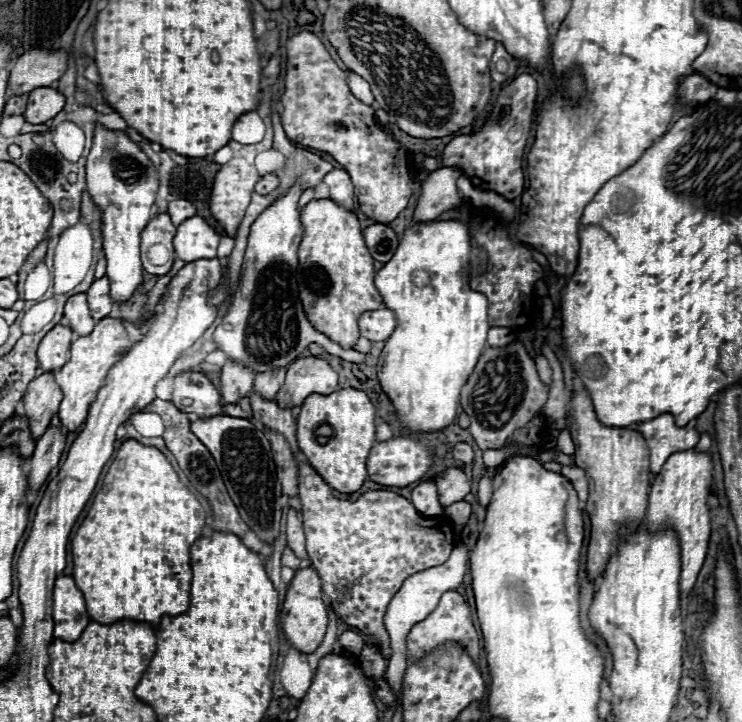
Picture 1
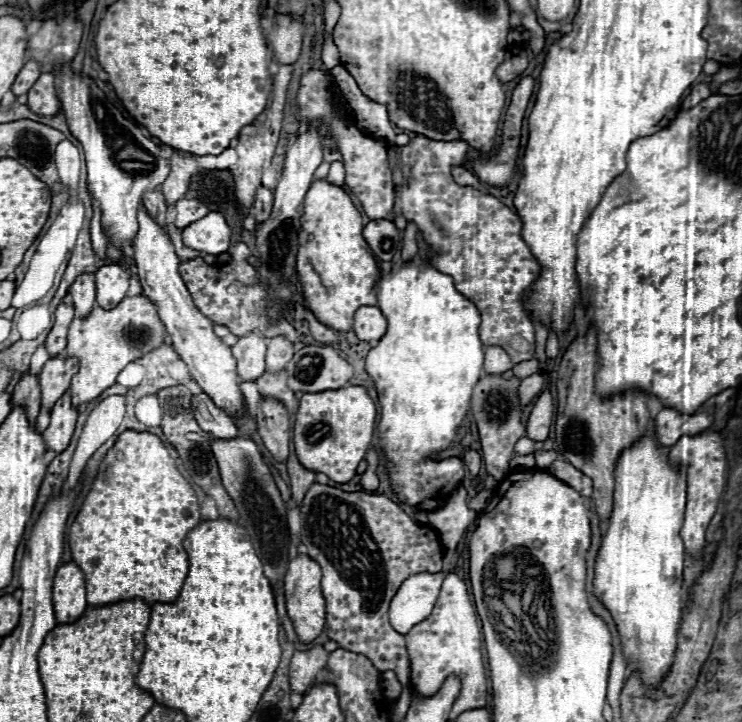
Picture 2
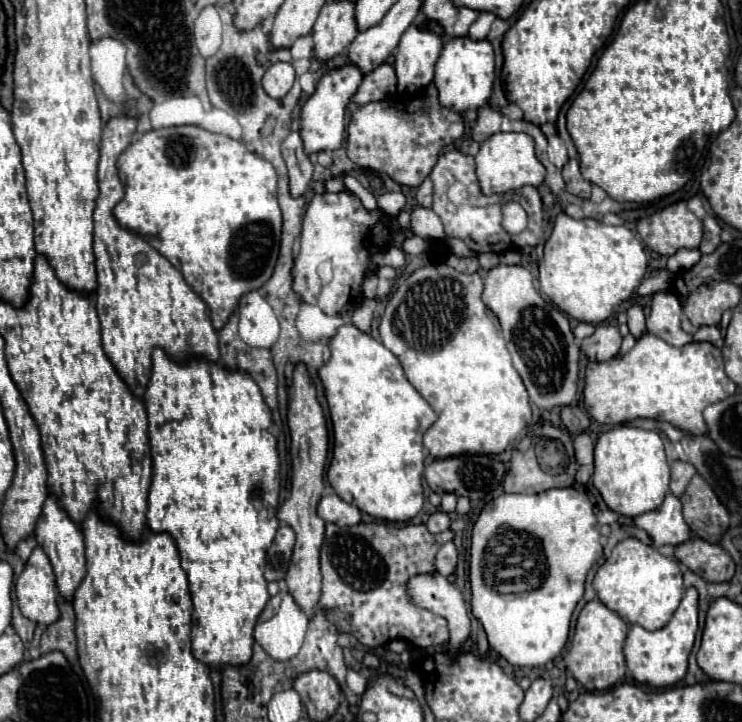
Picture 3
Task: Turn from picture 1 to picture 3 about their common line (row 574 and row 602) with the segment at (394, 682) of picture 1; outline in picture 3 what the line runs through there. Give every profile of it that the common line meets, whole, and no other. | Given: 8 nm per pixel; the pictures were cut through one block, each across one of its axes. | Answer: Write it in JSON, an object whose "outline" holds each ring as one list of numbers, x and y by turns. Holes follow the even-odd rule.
{"outline":[[416,574,408,580,408,596,416,606,440,614,448,622,448,652,458,654,470,636,470,618,460,590,442,574]]}

